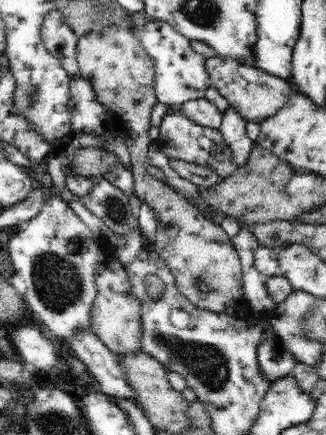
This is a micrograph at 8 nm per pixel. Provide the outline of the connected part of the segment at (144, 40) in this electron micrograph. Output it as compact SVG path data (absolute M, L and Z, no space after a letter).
M160 20L147 22L144 29L134 31L134 35L140 40L146 53L153 59L155 69L155 94L160 104L170 106L180 105L190 100L204 98L206 89L210 87L210 74L206 71L206 58L202 54L192 50L191 39L178 33L169 23Z

